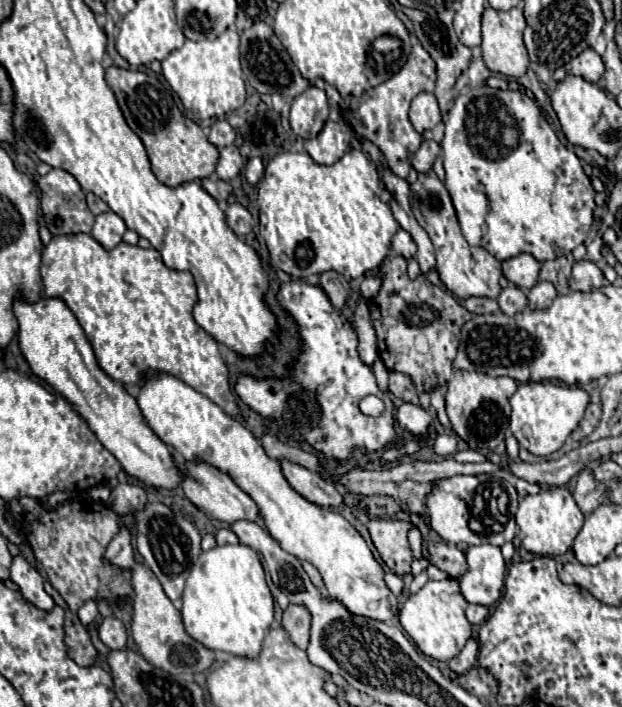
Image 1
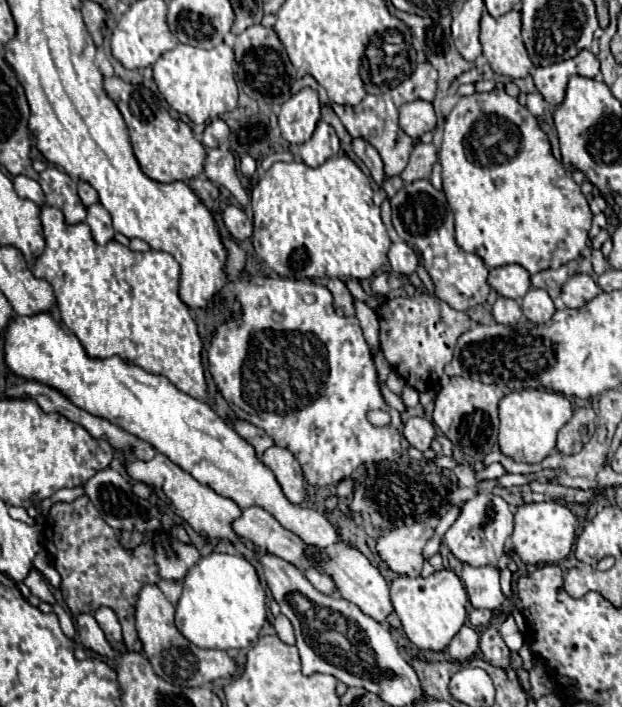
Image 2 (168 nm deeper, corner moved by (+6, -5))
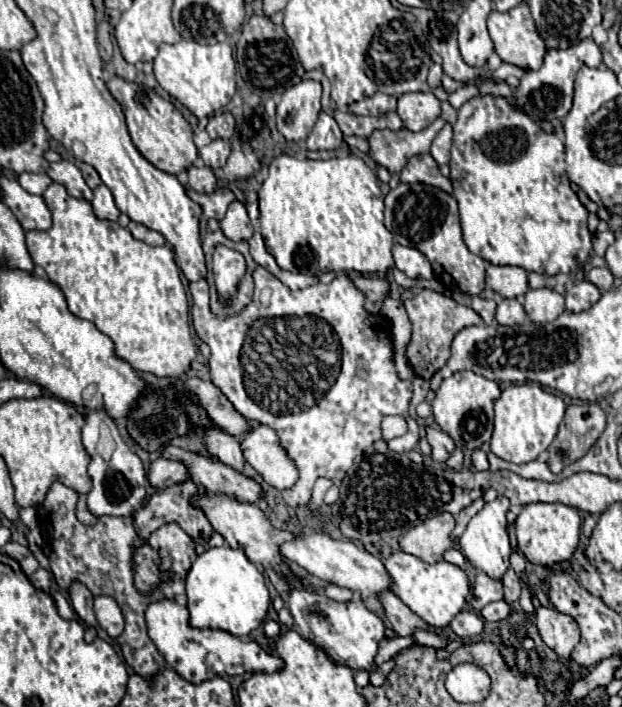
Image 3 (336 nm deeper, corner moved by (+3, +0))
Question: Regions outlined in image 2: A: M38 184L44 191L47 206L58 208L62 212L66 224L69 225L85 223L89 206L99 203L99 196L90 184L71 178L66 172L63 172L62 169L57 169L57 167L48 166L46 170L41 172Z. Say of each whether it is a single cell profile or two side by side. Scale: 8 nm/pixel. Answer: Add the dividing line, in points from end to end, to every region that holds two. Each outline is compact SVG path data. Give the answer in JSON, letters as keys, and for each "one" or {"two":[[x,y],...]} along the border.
{"A":{"two":[[77,181],[77,196],[87,208]]}}

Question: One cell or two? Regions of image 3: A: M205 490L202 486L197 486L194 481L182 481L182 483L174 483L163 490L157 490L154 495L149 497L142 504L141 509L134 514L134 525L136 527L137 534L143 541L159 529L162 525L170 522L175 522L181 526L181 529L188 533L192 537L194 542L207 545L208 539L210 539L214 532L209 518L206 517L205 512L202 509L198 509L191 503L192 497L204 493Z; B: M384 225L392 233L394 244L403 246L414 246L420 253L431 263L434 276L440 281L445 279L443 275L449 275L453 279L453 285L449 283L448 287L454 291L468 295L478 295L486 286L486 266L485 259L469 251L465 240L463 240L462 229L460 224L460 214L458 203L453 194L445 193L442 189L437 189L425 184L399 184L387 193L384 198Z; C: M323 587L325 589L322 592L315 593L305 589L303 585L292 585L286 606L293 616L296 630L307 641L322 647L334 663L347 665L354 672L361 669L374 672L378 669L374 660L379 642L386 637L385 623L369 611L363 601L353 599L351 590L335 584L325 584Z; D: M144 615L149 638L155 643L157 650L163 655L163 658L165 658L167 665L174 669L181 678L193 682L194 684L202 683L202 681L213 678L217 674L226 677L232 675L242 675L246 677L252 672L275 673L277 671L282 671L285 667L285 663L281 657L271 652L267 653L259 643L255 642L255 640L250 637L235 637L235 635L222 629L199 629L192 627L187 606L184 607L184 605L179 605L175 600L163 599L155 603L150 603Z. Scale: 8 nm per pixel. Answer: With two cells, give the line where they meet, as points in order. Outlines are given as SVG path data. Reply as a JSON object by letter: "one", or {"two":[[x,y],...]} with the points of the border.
{"A":"one","B":"one","C":{"two":[[322,593],[339,602],[353,599]]},"D":"one"}

